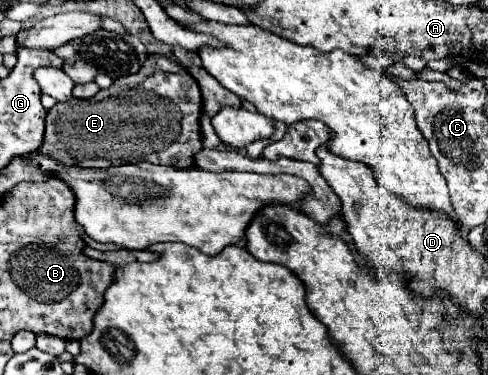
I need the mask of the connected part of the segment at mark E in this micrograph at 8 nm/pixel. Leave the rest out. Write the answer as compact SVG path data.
M185 68L179 72L155 72L135 86L123 86L119 78L111 88L101 90L93 98L71 98L47 110L45 140L37 154L53 150L49 156L61 166L81 168L107 168L139 162L173 168L195 166L195 154L203 148L199 98L199 84L185 72Z

